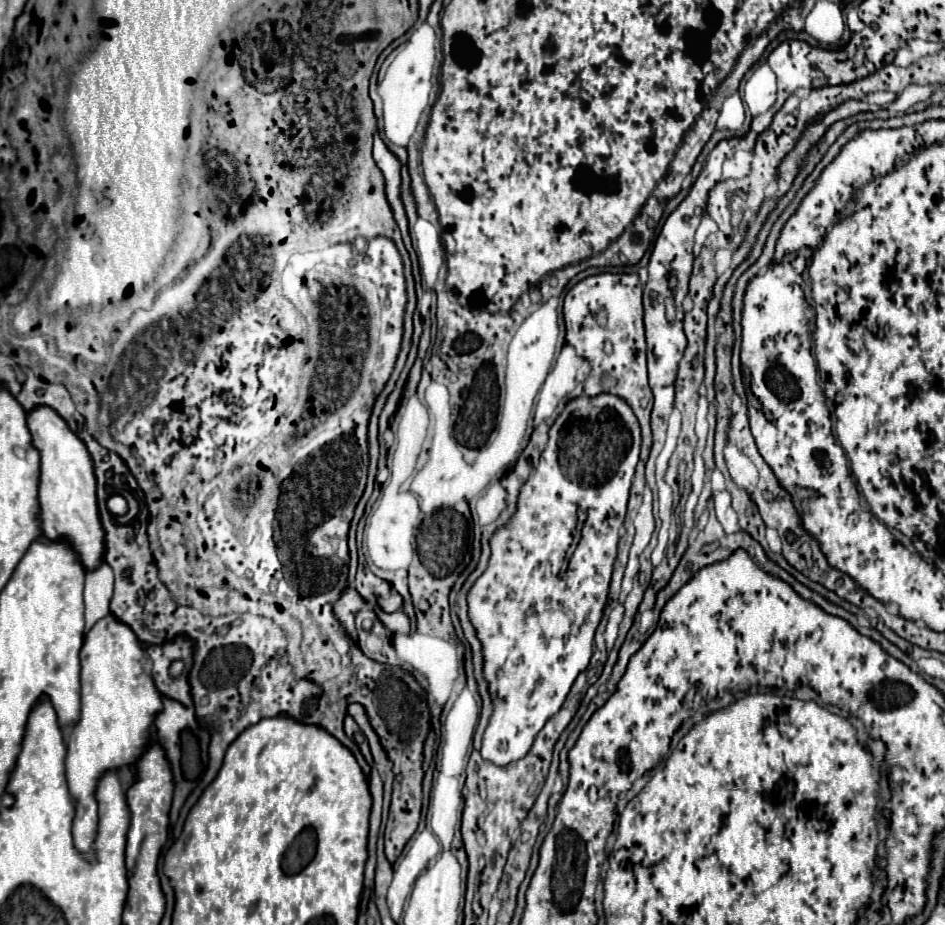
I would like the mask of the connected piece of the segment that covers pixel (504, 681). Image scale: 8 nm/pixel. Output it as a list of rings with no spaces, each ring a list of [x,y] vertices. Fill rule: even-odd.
[[[601,393],[597,397],[581,395],[571,399],[549,431],[549,443],[541,453],[535,475],[521,489],[517,513],[513,515],[511,523],[499,529],[491,539],[489,567],[471,587],[467,603],[469,619],[483,643],[483,671],[489,679],[491,697],[495,701],[495,711],[483,735],[481,755],[495,765],[507,765],[527,755],[535,735],[541,731],[547,719],[561,709],[573,681],[589,665],[593,653],[593,635],[607,603],[613,561],[617,557],[619,527],[625,519],[631,477],[639,461],[639,445],[639,421],[621,397]],[[577,509],[585,509],[587,519],[567,571],[561,571],[565,551],[571,545],[571,535],[577,523]],[[558,609],[569,611],[573,621],[567,635],[550,637],[548,614],[552,612],[556,615]]]

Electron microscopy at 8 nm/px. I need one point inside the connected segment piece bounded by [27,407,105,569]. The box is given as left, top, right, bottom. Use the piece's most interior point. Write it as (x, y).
(67, 502)

